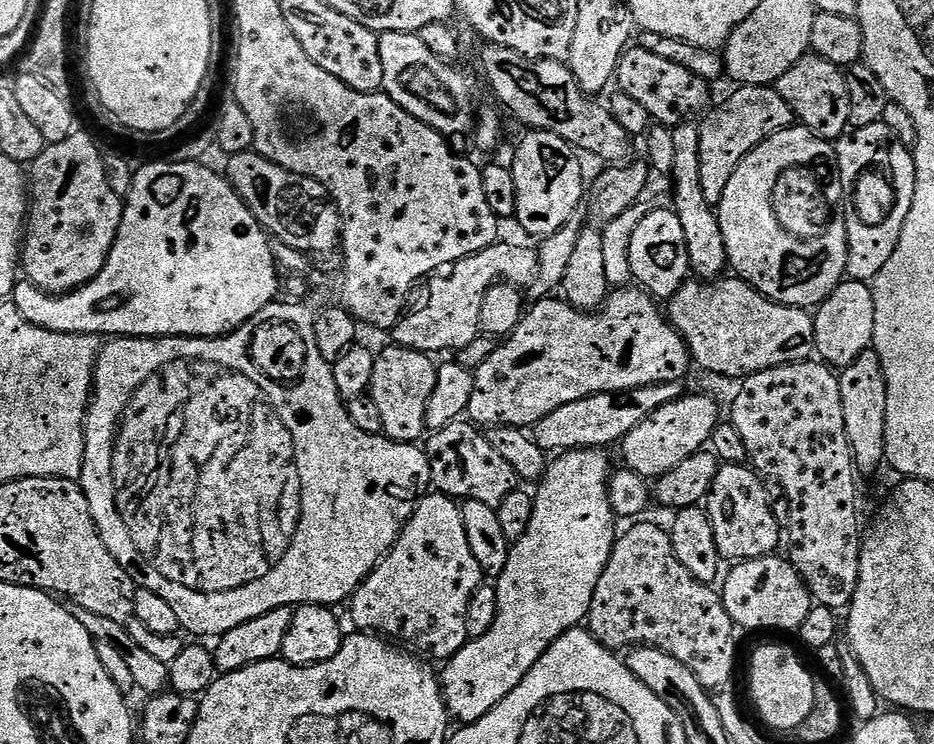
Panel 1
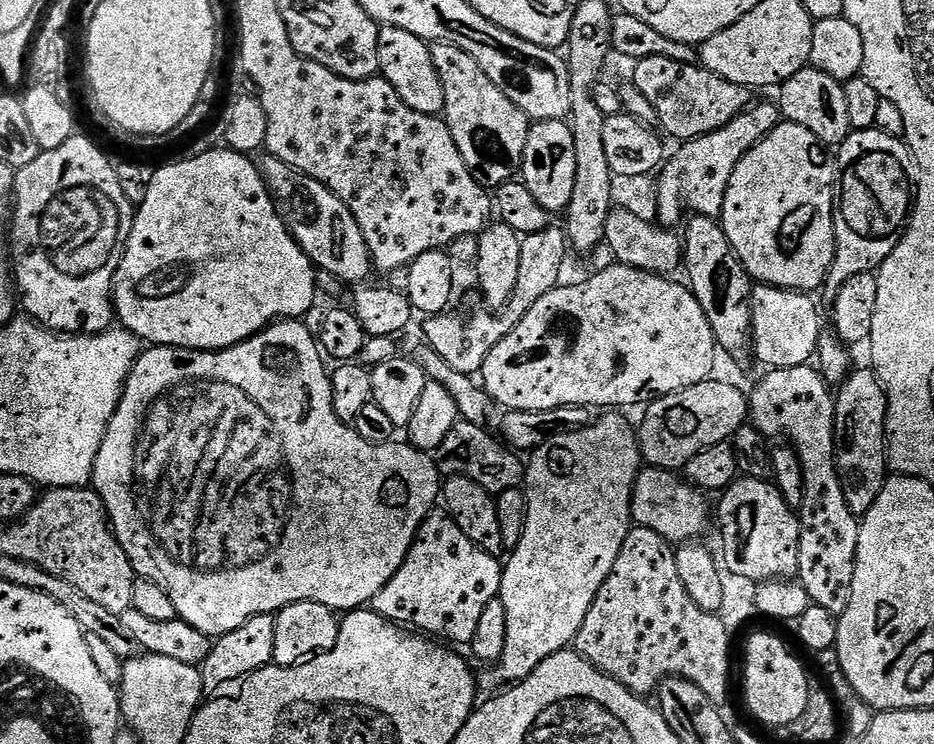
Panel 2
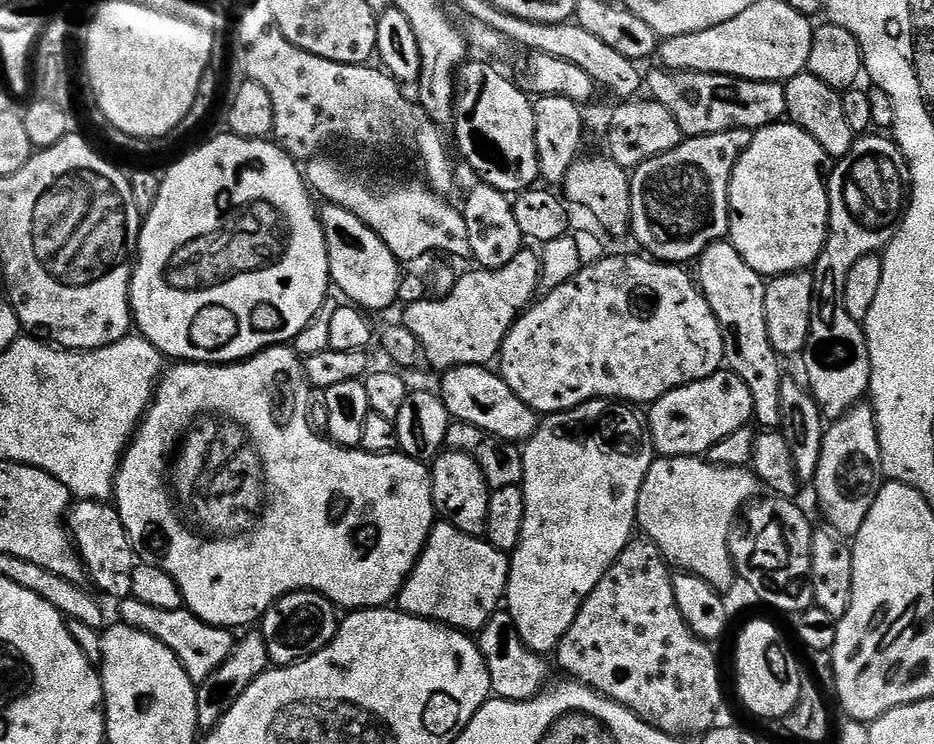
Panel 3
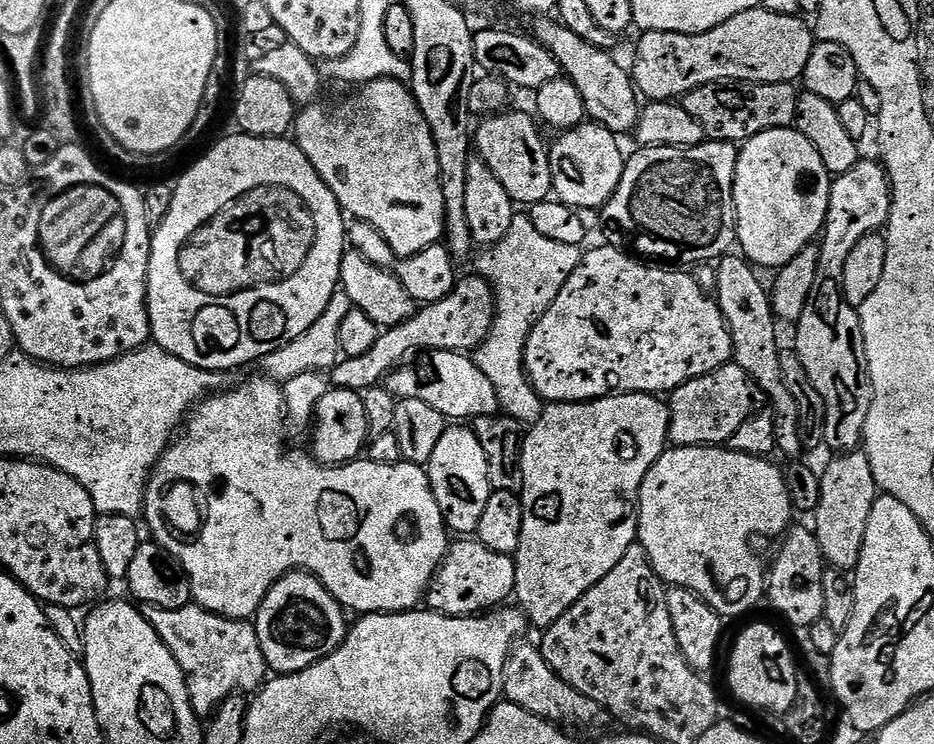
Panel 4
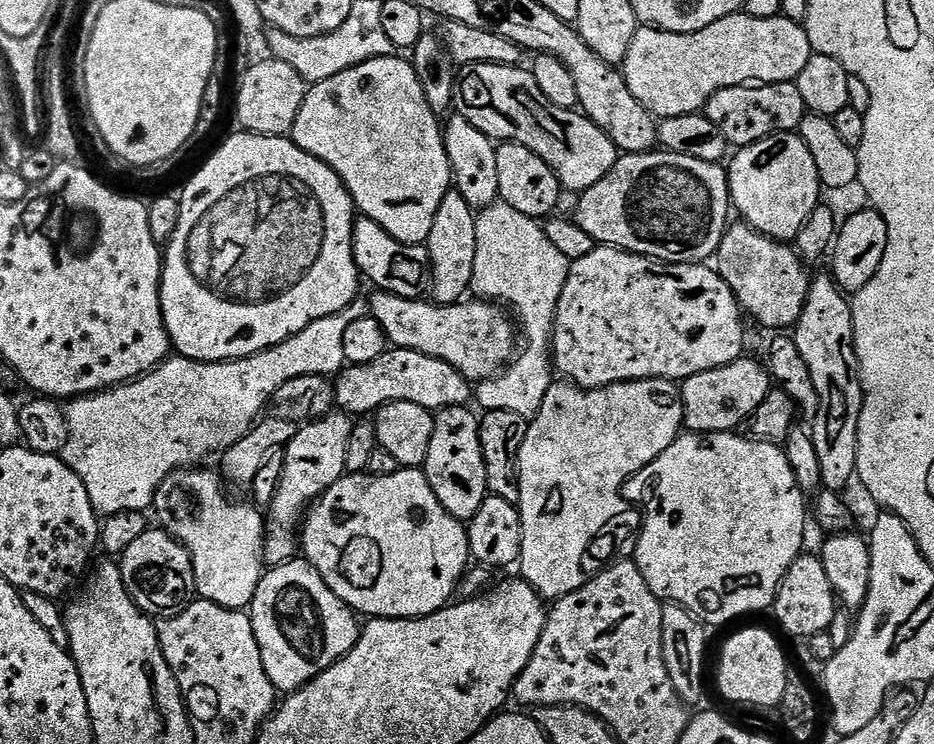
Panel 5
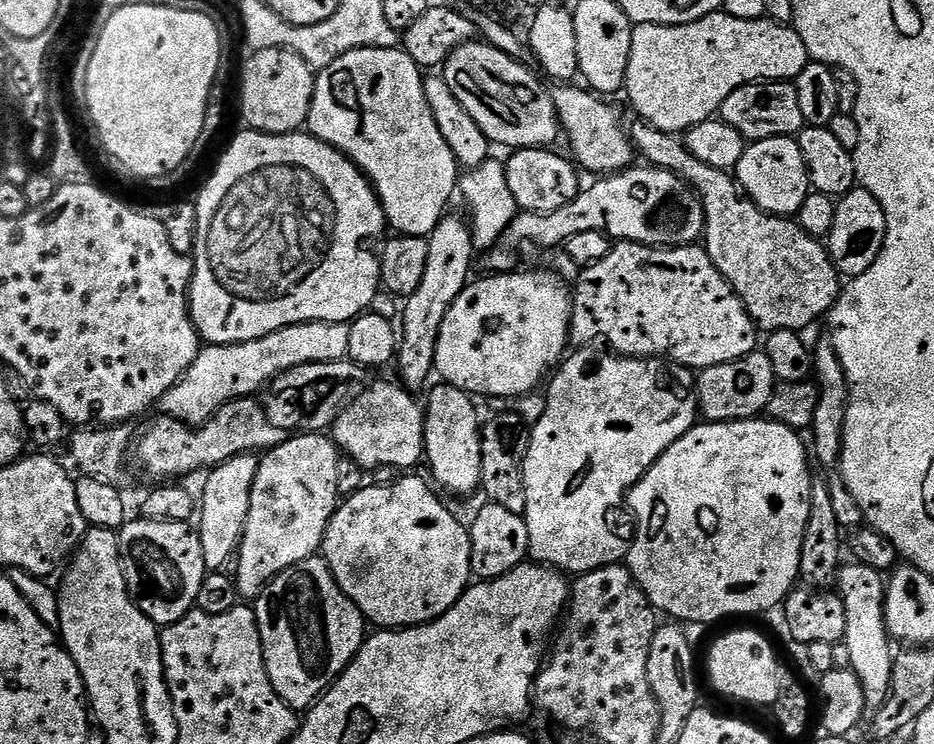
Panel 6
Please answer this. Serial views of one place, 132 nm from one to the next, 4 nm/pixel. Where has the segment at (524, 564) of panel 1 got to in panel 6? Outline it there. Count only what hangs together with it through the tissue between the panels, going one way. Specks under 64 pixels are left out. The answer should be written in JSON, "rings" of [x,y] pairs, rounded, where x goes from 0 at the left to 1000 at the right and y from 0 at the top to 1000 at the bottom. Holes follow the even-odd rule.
{"rings":[[[625,465],[617,470],[617,474],[613,472],[594,496],[593,504],[586,517],[586,522],[588,522],[587,527],[585,526],[585,551],[576,569],[569,571],[565,589],[565,609],[561,617],[563,685],[560,695],[563,707],[567,712],[567,734],[565,739],[569,751],[605,772],[635,769],[654,758],[665,757],[671,749],[672,739],[677,735],[677,722],[679,719],[679,710],[675,703],[673,690],[668,684],[672,663],[694,636],[699,621],[713,605],[717,605],[717,599],[722,599],[722,594],[726,594],[726,589],[730,589],[740,575],[745,574],[747,569],[745,505],[742,496],[710,481],[682,481],[660,476],[654,476],[655,478],[637,478],[633,473],[634,470],[633,466]]]}

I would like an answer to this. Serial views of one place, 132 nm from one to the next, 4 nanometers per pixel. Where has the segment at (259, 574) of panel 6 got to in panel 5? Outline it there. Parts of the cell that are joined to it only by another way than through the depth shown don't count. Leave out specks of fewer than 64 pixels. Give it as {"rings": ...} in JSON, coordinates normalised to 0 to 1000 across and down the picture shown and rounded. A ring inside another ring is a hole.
{"rings":[[[355,551],[330,569],[334,570],[318,574],[317,586],[303,603],[304,630],[300,634],[300,652],[291,667],[287,688],[285,683],[283,755],[287,761],[305,758],[318,746],[319,716],[332,679],[370,638],[370,594],[375,594],[378,560],[367,551]]]}

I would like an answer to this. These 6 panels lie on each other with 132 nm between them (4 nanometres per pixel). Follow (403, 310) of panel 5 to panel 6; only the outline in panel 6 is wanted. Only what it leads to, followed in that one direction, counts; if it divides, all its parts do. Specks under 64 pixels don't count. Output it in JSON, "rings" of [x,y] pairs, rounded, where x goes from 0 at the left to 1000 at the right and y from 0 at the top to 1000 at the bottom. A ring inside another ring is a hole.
{"rings":[[[561,364],[522,368],[519,376],[506,375],[497,386],[495,395],[490,395],[486,411],[482,411],[473,433],[467,461],[465,500],[474,515],[485,516],[487,522],[510,535],[563,532],[573,528],[577,523],[574,520],[578,515],[581,517],[592,496],[605,483],[612,450],[613,388],[609,378],[607,382],[602,372],[591,366]]]}

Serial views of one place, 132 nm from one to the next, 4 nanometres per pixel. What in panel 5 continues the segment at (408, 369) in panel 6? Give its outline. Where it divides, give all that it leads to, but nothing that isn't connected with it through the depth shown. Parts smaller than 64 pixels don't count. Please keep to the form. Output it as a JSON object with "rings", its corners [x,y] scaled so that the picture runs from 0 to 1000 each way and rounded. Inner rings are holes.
{"rings":[[[481,255],[469,277],[469,288],[465,288],[465,304],[460,304],[460,315],[456,332],[461,355],[460,398],[468,410],[491,409],[502,397],[507,368],[507,341],[512,336],[512,315],[510,313],[510,285],[495,266],[495,261]]]}

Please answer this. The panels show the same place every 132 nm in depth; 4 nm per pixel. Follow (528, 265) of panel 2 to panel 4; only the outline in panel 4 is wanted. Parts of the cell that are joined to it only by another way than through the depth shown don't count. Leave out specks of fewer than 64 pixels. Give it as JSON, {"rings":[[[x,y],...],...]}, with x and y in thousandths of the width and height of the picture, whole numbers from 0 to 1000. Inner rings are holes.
{"rings":[[[512,368],[494,372],[483,394],[475,402],[453,410],[444,423],[434,434],[412,442],[405,458],[390,476],[369,480],[351,503],[354,517],[359,522],[385,526],[398,517],[407,516],[421,496],[435,483],[435,476],[464,472],[506,472],[519,457],[528,435],[530,398],[522,378]]]}

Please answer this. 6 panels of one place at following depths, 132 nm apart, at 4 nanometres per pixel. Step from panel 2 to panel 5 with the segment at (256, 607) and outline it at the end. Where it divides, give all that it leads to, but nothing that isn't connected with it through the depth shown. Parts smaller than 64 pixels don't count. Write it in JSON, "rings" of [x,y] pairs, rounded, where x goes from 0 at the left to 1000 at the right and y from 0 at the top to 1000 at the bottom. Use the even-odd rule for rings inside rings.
{"rings":[[[198,626],[190,629],[171,649],[167,661],[165,690],[171,698],[170,708],[193,727],[206,750],[210,773],[210,793],[215,806],[224,806],[239,817],[261,820],[269,813],[276,793],[276,782],[284,767],[283,727],[285,724],[285,699],[270,677],[261,672],[244,672],[236,657],[238,640],[234,633],[226,634],[223,626]],[[435,628],[416,640],[370,637],[358,648],[327,692],[323,742],[378,823],[404,833],[445,833],[480,816],[503,763],[500,708],[469,675],[453,633]]]}

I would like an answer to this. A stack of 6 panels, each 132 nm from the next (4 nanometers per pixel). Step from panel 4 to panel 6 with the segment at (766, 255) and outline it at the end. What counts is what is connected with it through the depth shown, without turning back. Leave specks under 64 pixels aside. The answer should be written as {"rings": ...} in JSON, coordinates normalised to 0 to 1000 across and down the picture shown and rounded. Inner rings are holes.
{"rings":[[[846,183],[802,192],[786,227],[786,237],[801,267],[825,290],[851,292],[867,257],[865,224],[859,212],[857,190]]]}

